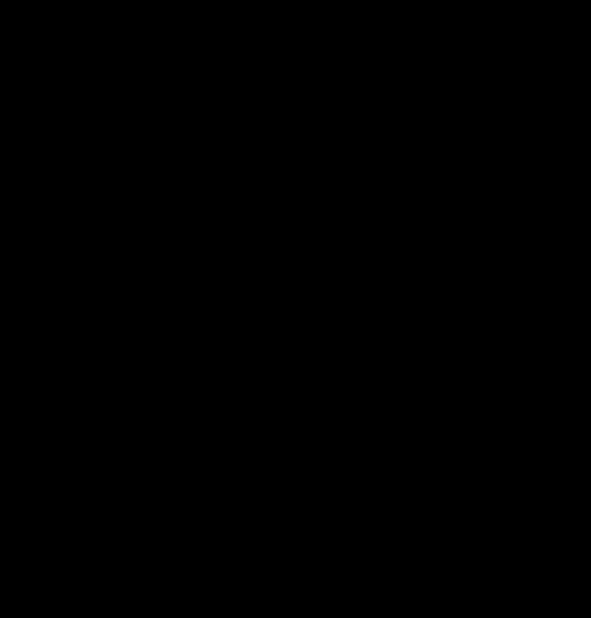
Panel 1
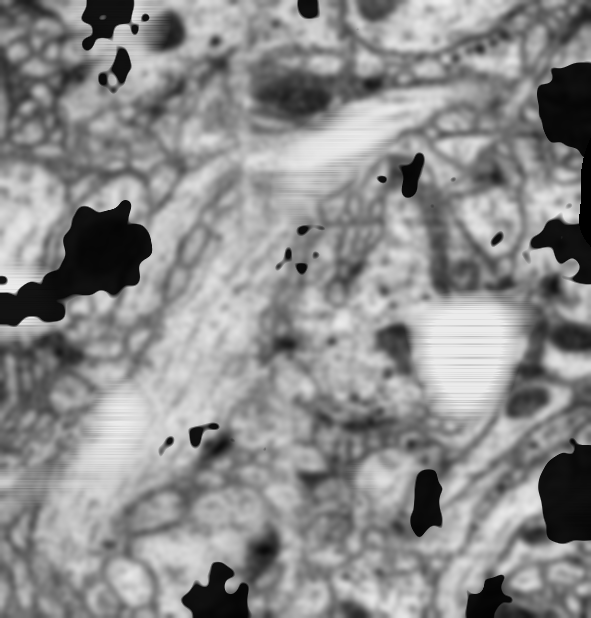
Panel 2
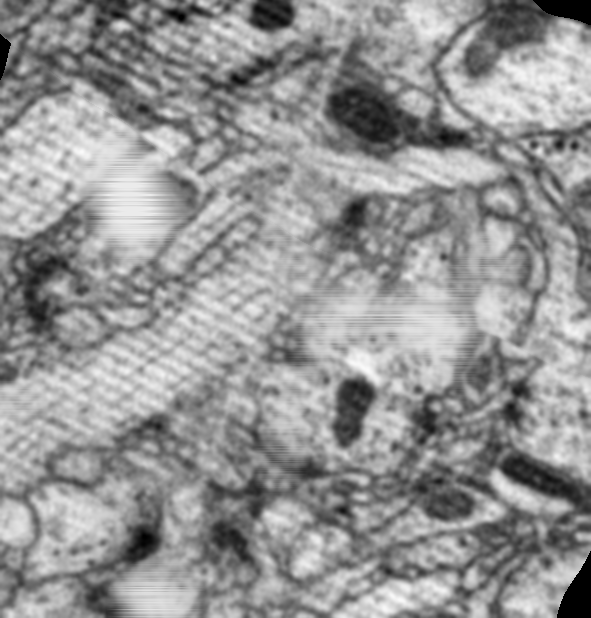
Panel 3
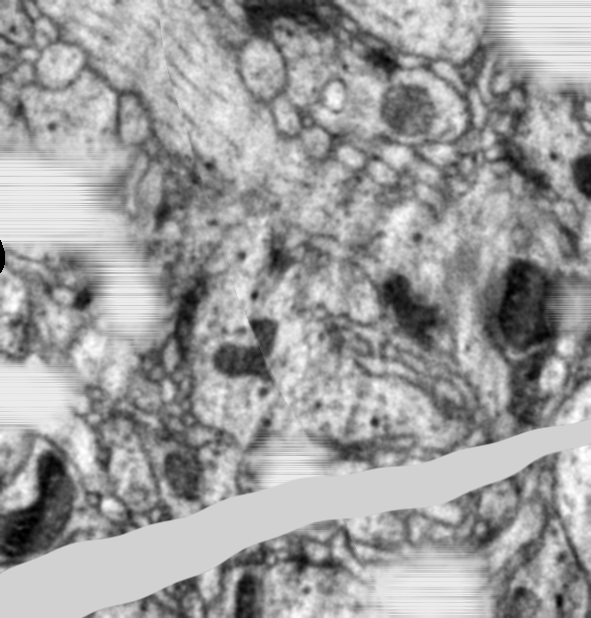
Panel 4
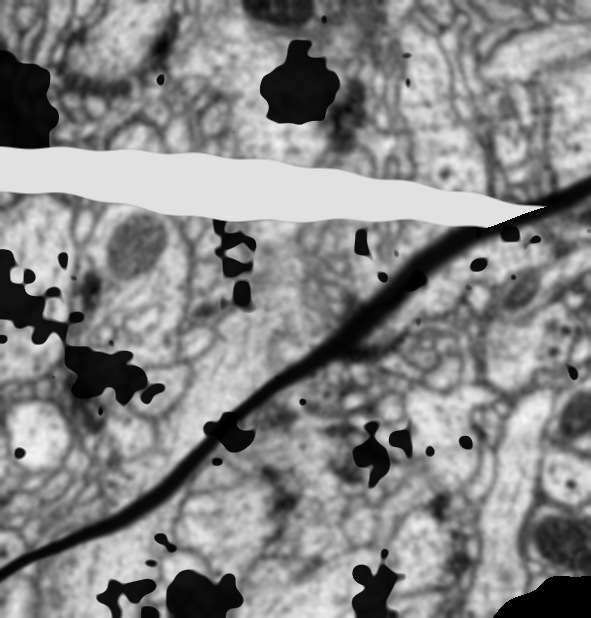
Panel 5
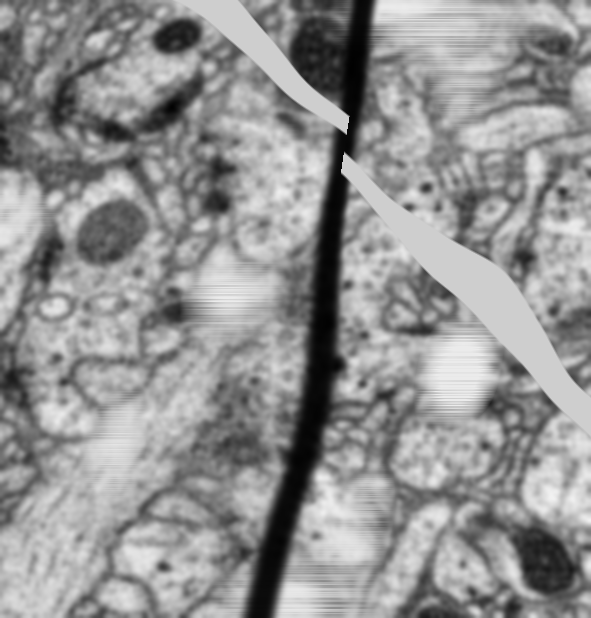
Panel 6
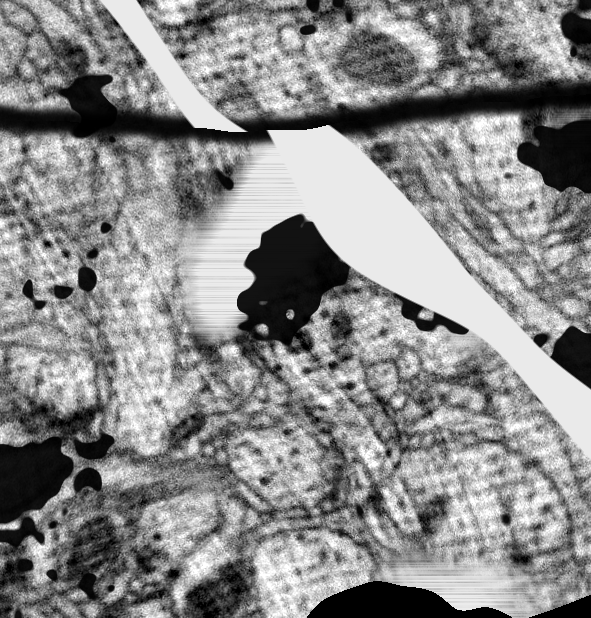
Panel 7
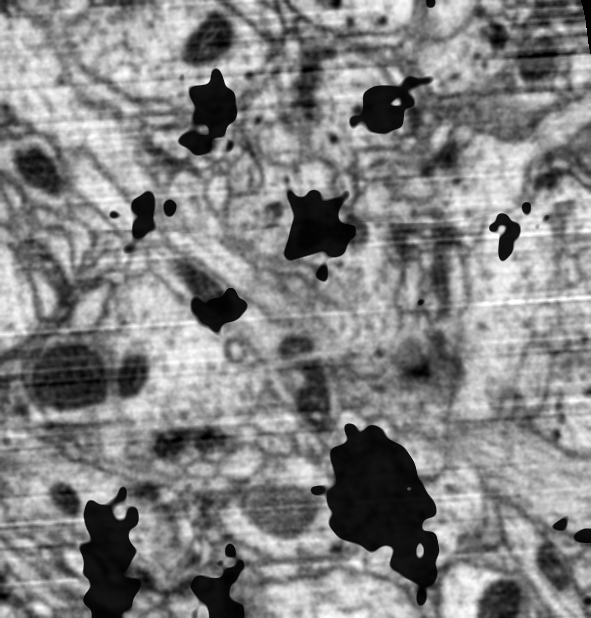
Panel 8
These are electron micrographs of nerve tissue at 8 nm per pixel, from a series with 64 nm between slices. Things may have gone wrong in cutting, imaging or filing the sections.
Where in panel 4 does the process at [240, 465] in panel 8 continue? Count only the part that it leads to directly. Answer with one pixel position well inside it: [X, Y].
[444, 155]

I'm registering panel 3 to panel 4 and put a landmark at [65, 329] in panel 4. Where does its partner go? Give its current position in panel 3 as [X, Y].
[275, 584]

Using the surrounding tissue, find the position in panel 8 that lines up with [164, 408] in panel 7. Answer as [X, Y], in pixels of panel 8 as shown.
[459, 181]

